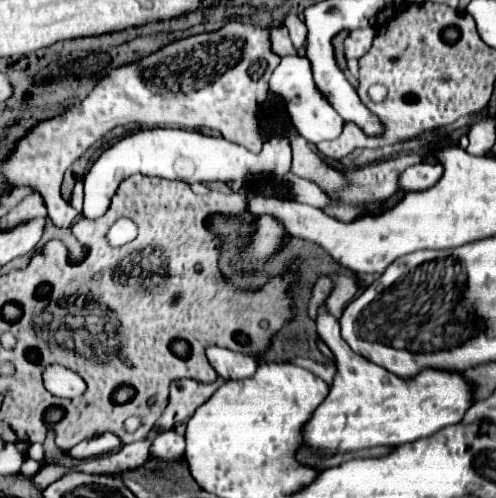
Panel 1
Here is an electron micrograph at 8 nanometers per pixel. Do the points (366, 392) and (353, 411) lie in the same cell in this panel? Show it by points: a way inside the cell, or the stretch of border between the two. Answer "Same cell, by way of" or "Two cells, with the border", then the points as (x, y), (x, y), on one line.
Same cell, by way of (357, 400)

